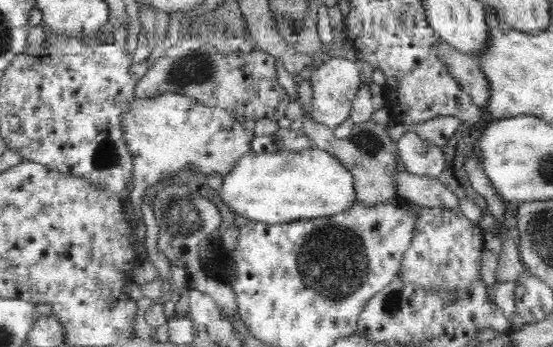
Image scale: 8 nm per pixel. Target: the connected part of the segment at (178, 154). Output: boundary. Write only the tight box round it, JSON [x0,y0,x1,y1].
[123,92,254,211]

